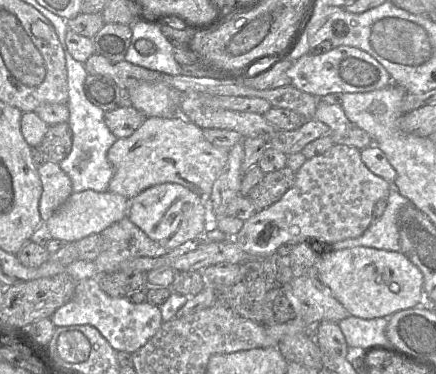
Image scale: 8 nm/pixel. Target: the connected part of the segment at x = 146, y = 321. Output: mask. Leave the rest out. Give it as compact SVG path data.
M96 278L77 281L72 299L50 317L55 327L91 325L109 342L115 351L131 354L145 345L159 330L163 321L160 308L145 301L132 303L125 297L111 297L101 290Z

